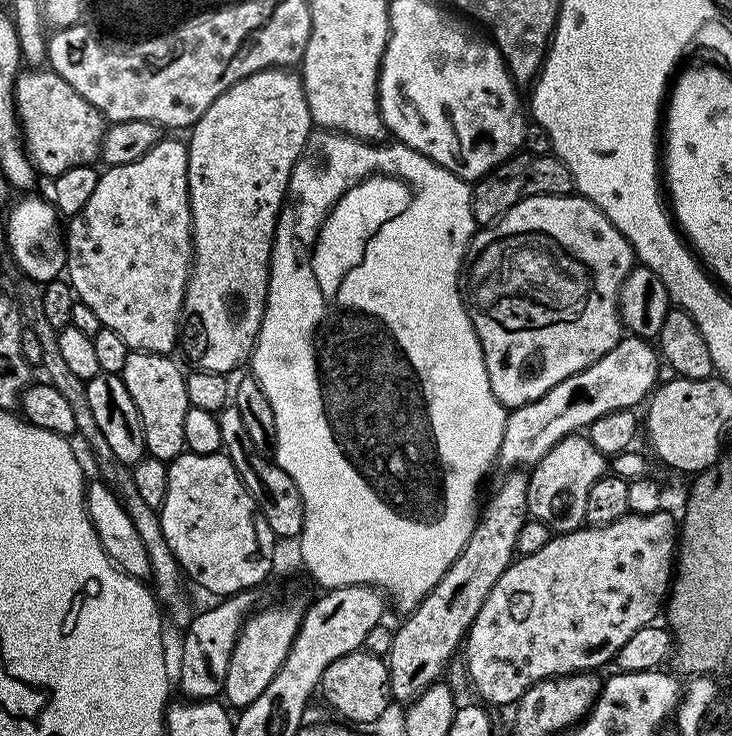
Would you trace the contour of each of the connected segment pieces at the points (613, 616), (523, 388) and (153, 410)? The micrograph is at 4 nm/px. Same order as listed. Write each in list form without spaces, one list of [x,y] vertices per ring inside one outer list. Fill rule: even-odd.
[[[667,510],[651,512],[650,514],[638,514],[633,512],[618,518],[609,524],[594,524],[581,526],[572,532],[562,532],[553,535],[542,546],[542,550],[534,550],[534,554],[520,556],[513,559],[512,565],[494,582],[494,590],[486,594],[486,602],[482,602],[482,610],[474,618],[474,622],[468,628],[468,634],[462,645],[462,657],[464,656],[464,668],[468,671],[468,680],[476,687],[476,692],[485,705],[509,704],[515,705],[530,690],[532,684],[540,680],[553,680],[555,676],[573,676],[576,672],[592,672],[600,670],[604,663],[615,661],[618,650],[626,646],[626,642],[632,635],[638,634],[638,630],[649,627],[656,615],[661,615],[666,604],[666,597],[670,591],[670,581],[674,575],[674,557],[678,547],[678,524]]]
[[[579,194],[570,196],[535,196],[518,202],[514,207],[500,217],[495,224],[481,227],[468,242],[466,259],[462,265],[462,295],[464,306],[468,309],[468,317],[476,331],[478,342],[482,346],[482,354],[486,362],[486,374],[490,378],[490,390],[503,404],[505,409],[520,408],[526,402],[534,402],[546,394],[558,382],[578,374],[586,366],[590,366],[598,358],[602,358],[622,339],[622,325],[620,322],[620,287],[634,267],[634,253],[630,242],[626,242],[623,234],[617,230],[588,200]]]
[[[129,351],[122,373],[126,390],[130,390],[130,398],[134,398],[138,414],[142,414],[144,447],[147,455],[165,462],[181,456],[186,450],[182,429],[186,410],[190,406],[186,398],[185,369],[180,369],[172,358],[171,355],[158,352]]]

